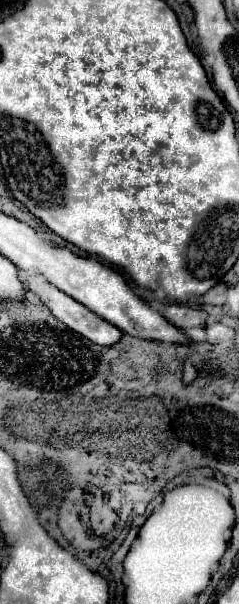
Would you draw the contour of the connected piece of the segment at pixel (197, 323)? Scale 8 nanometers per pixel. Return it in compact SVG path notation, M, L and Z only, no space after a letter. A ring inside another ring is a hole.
M165 304L163 316L167 322L173 322L173 326L181 329L193 343L206 342L207 335L203 328L209 316L203 310L193 310L183 304Z

